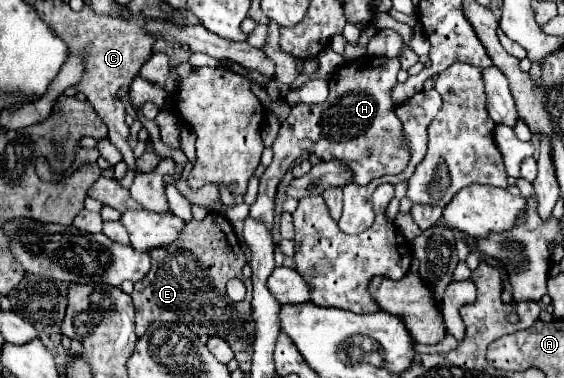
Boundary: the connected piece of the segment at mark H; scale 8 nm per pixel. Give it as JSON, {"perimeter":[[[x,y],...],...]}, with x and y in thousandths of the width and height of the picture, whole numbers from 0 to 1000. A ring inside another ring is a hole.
{"perimeter":[[[647,148],[626,164],[612,164],[583,206],[583,254],[573,275],[527,275],[516,286],[505,328],[498,333],[491,370],[484,376],[484,429],[463,466],[456,534],[445,545],[441,571],[466,587],[477,614],[484,608],[488,513],[498,471],[537,407],[566,407],[569,423],[608,423],[629,455],[629,487],[654,487],[661,471],[683,460],[707,460],[722,429],[725,402],[707,386],[715,333],[700,307],[693,238],[704,222],[707,153]]]}

